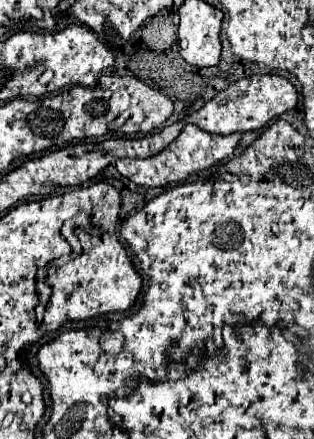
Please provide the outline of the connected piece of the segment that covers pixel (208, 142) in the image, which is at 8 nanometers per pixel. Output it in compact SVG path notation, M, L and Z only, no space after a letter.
M188 123L182 133L158 155L154 155L152 159L128 159L128 161L118 161L116 167L120 171L122 177L130 179L136 185L142 187L162 187L162 185L174 185L174 183L182 183L184 179L188 179L190 175L198 173L198 171L207 170L208 167L216 165L218 161L230 157L240 141L240 133L230 135L216 135L202 131L200 127Z

